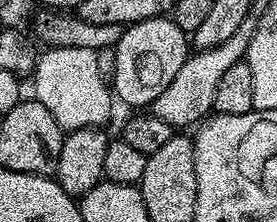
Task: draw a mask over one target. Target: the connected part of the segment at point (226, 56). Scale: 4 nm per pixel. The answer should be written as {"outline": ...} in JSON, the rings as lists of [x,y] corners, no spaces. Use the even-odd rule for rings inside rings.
{"outline":[[[254,16],[247,17],[245,23],[241,23],[237,35],[229,35],[229,39],[225,39],[225,43],[212,49],[192,52],[187,61],[181,63],[181,71],[177,71],[173,83],[169,83],[169,87],[165,87],[165,91],[161,91],[161,95],[157,95],[155,102],[149,106],[150,112],[165,119],[165,123],[169,123],[173,127],[198,126],[214,110],[217,83],[221,83],[225,71],[229,71],[229,67],[233,67],[237,62],[246,58],[247,48],[255,34],[256,24]]]}

